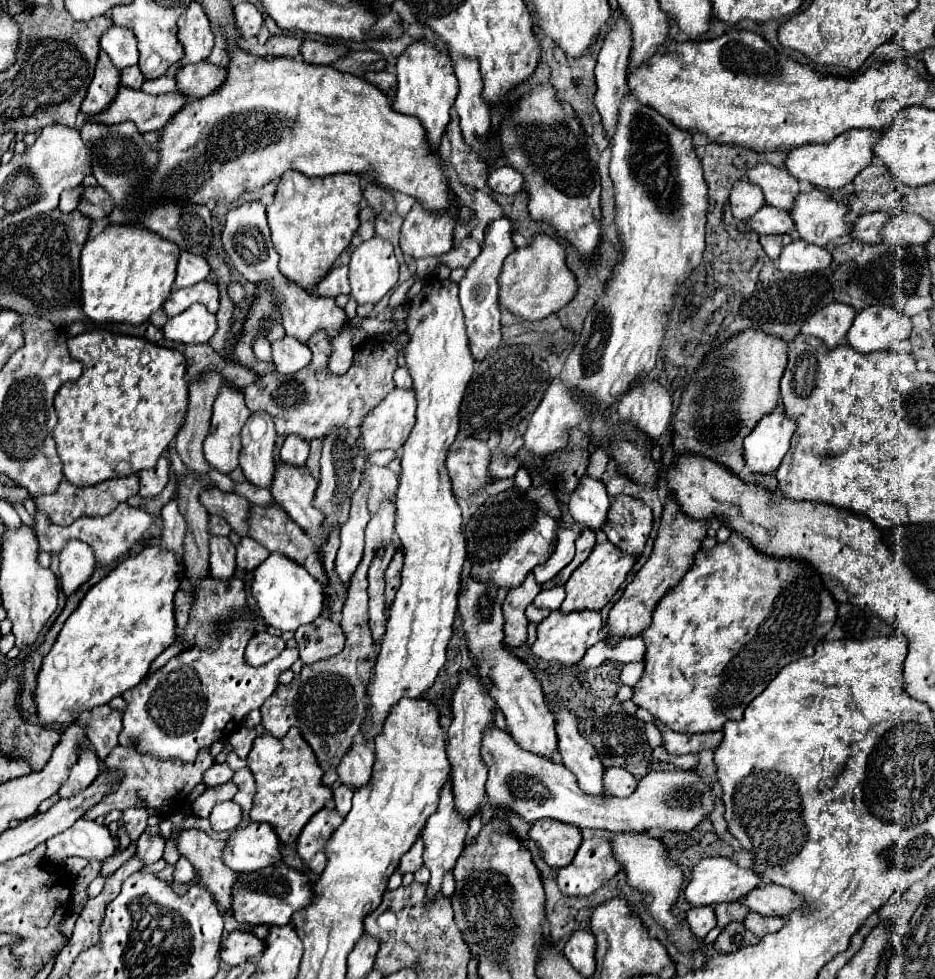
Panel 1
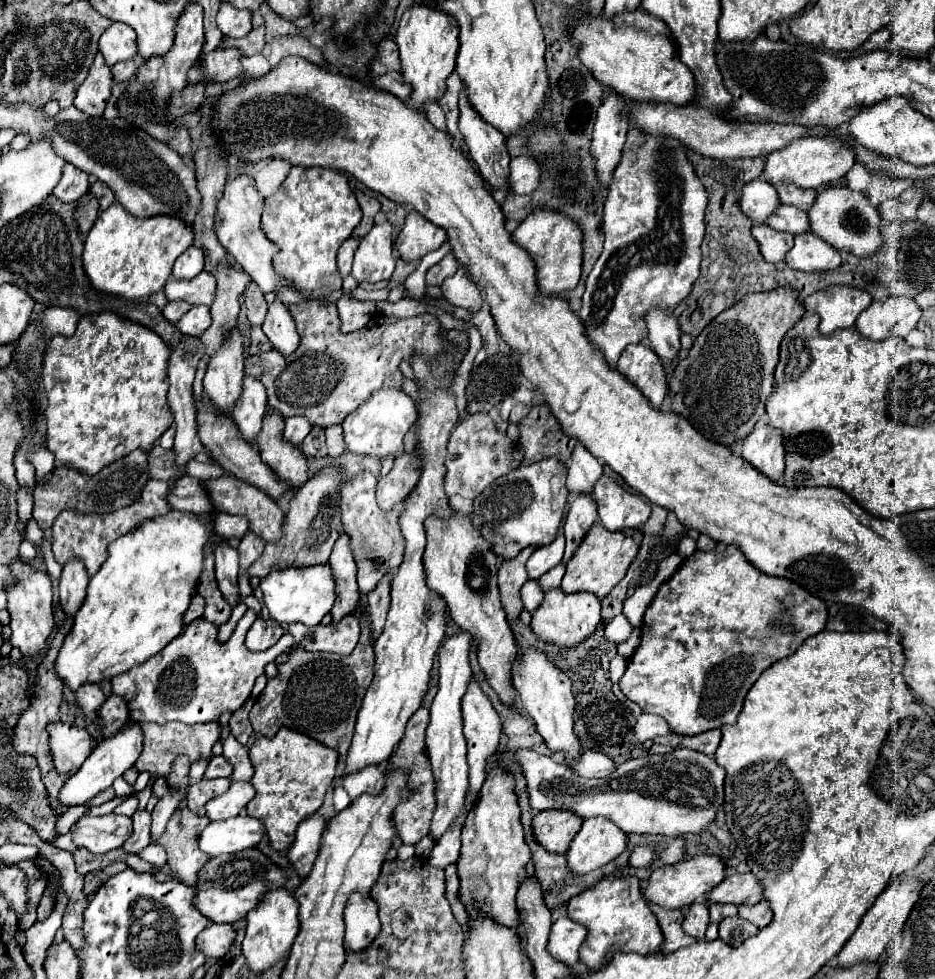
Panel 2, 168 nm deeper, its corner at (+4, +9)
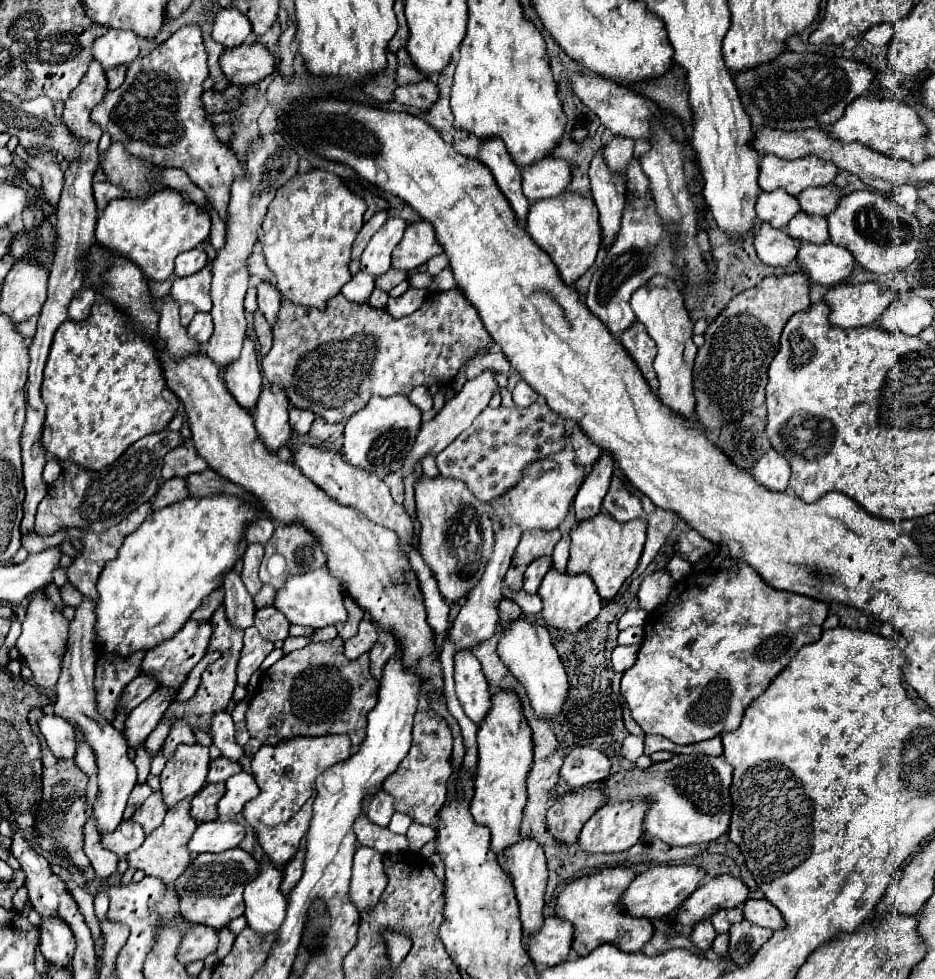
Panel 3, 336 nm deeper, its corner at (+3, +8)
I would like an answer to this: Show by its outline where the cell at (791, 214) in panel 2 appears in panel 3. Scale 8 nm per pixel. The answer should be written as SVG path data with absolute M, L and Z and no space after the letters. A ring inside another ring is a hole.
M801 211L783 227L783 231L787 235L791 235L793 239L803 239L803 241L811 241L811 243L823 243L829 239L825 217L807 215Z

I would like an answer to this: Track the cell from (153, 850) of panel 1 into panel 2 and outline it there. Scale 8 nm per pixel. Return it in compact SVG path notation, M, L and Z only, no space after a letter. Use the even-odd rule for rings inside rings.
M170 790L166 796L158 800L158 804L152 810L152 840L162 836L168 818L174 814L174 810L186 800L186 790Z

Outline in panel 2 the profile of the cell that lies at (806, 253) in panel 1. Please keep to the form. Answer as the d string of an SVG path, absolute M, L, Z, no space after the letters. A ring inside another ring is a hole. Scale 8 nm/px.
M806 232L796 236L794 248L786 254L786 264L802 272L830 272L842 264L842 258L836 248Z

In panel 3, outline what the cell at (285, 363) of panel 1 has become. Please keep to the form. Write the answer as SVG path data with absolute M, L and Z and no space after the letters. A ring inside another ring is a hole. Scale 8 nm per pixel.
M259 283L257 285L257 303L259 311L265 315L267 323L273 327L277 323L279 307L281 307L281 295L271 283Z

